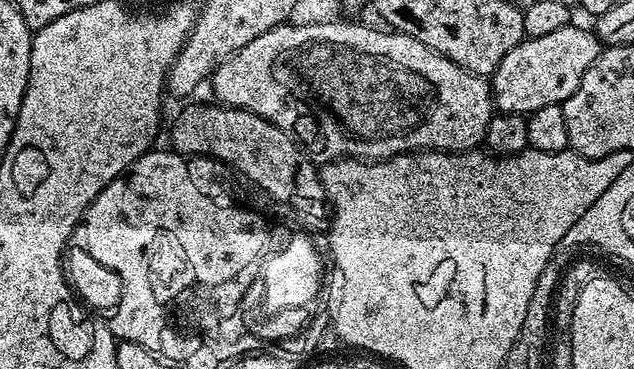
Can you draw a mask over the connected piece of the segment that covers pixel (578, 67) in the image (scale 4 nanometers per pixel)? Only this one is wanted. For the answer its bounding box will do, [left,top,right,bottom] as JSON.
[491,24,603,115]

